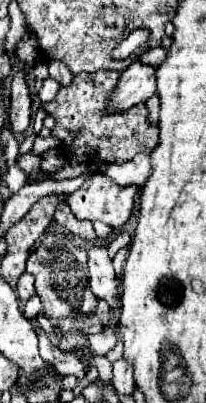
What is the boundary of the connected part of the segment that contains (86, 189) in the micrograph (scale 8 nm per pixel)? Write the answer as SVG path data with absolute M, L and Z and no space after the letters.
M103 172L89 174L79 190L67 196L67 204L81 220L103 220L111 228L121 228L135 204L137 186L121 188L109 180Z

